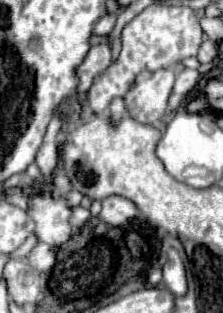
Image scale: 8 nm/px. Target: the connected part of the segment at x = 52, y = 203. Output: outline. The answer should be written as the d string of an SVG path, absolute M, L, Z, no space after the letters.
M51 194L35 196L29 202L29 214L35 220L37 238L49 246L61 246L71 238L71 210L63 200L53 200Z

